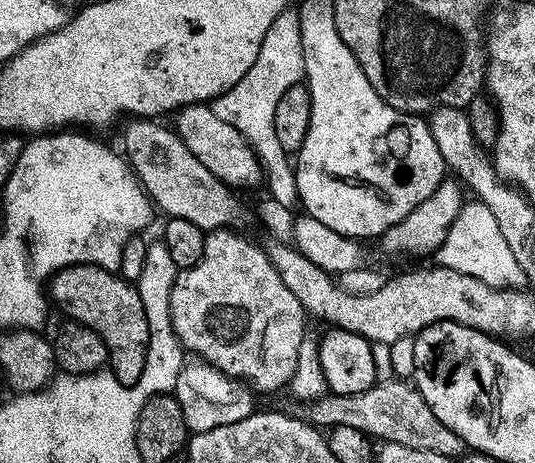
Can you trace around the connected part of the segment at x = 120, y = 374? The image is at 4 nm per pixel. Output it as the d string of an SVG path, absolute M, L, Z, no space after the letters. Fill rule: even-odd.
M71 264L68 268L62 268L51 277L52 292L50 288L50 300L65 312L69 321L76 321L84 327L98 334L106 344L110 361L111 375L115 376L119 384L136 384L138 378L142 378L142 368L148 357L148 339L150 330L147 329L146 313L139 298L139 290L135 283L129 282L123 276L108 272L99 268L97 264Z

